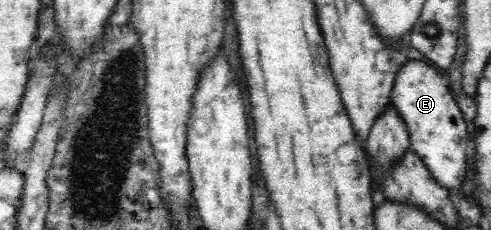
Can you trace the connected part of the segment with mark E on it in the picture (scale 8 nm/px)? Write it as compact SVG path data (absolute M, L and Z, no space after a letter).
M410 60L404 64L396 76L396 84L392 90L392 104L400 112L400 116L408 124L410 132L410 148L428 167L432 178L442 187L452 192L462 188L462 182L468 172L466 158L466 139L470 134L466 131L466 122L462 111L456 106L456 100L448 86L442 82L440 74L422 60Z

